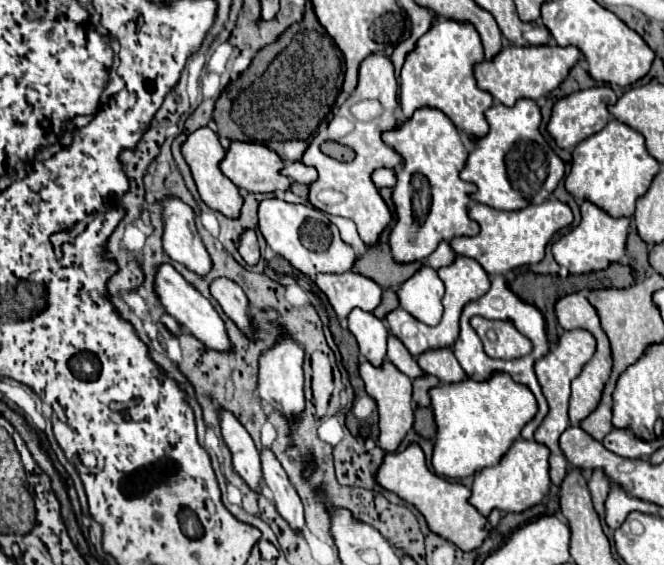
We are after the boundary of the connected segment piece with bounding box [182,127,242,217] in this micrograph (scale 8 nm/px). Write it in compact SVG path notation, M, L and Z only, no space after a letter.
M200 127L196 131L192 131L188 135L188 139L182 143L182 155L186 159L186 163L190 165L192 169L192 177L196 181L196 187L198 187L198 193L202 197L202 201L214 209L214 211L220 211L222 215L226 217L238 217L240 213L240 207L242 207L242 195L238 193L238 187L222 175L218 163L222 161L224 157L224 147L220 145L218 141L218 135L210 129L210 127Z

